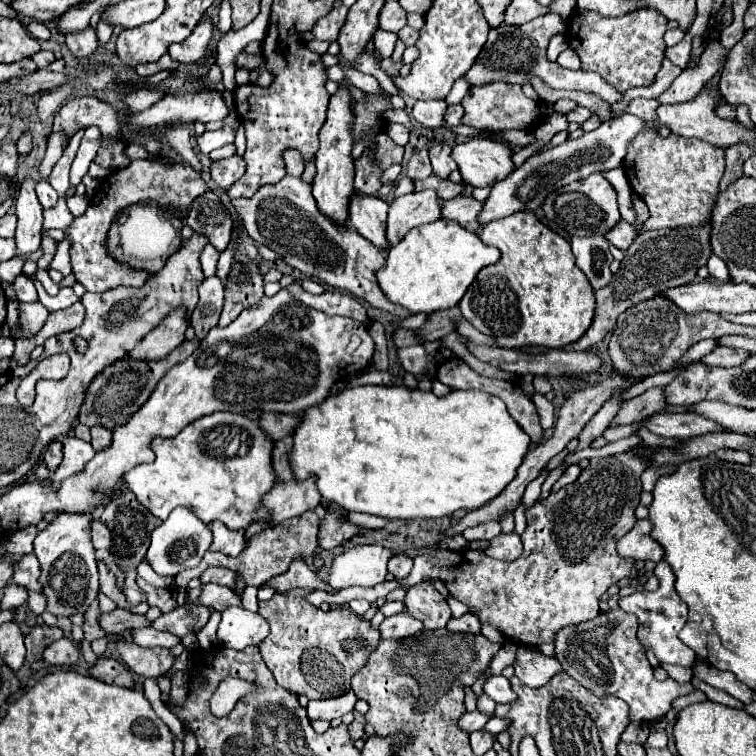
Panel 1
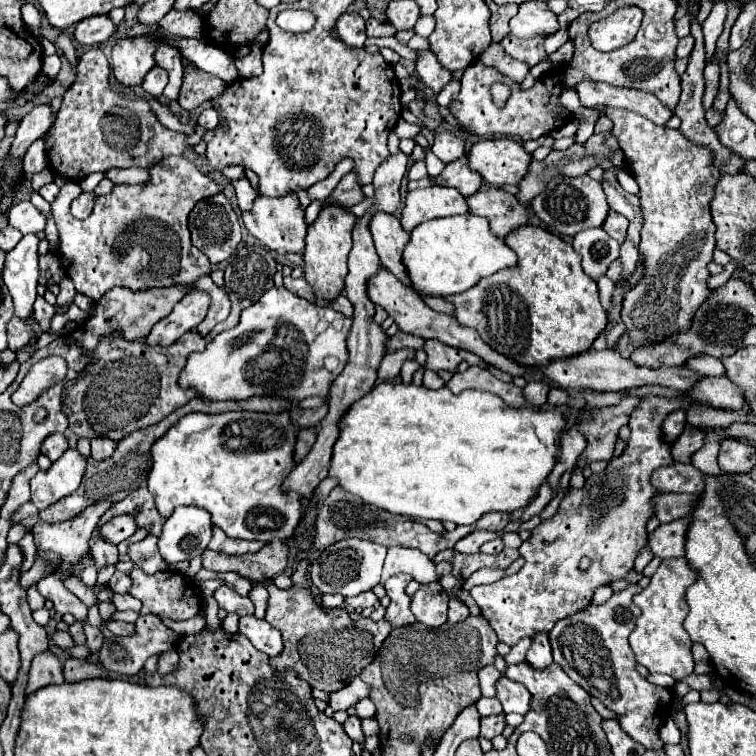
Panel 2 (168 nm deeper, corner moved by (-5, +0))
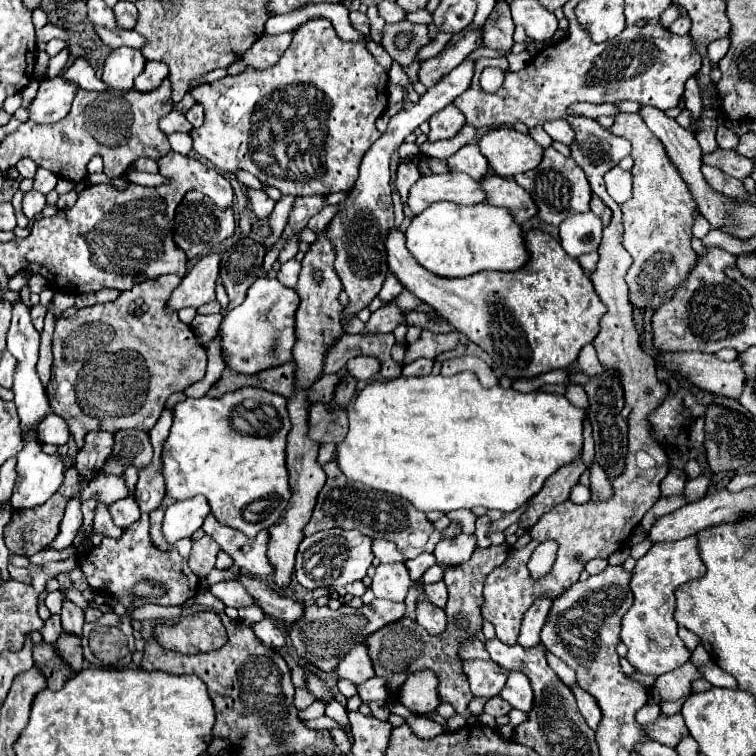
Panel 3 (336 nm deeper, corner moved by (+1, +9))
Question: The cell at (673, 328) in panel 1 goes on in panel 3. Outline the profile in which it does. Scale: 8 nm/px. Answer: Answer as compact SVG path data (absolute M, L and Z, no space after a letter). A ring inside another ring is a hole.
M620 113L610 127L612 133L626 137L632 143L632 179L634 197L622 205L624 213L624 249L632 255L632 265L626 275L630 303L642 309L658 309L664 299L682 285L688 271L696 263L696 251L690 247L692 215L698 211L686 183L668 161L662 143L640 121L638 113Z

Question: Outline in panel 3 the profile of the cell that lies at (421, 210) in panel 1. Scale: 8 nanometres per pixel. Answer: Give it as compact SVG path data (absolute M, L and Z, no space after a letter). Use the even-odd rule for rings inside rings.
M466 173L422 175L410 189L408 207L414 215L422 213L436 201L454 201L460 205L476 205L486 201L480 181L472 181Z

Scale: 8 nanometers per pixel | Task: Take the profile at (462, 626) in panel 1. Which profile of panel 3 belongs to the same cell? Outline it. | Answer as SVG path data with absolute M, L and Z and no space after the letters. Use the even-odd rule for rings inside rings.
M442 581L432 583L432 585L426 585L424 587L424 595L436 607L444 607L446 605L446 599L448 599L448 591L446 591L446 585Z

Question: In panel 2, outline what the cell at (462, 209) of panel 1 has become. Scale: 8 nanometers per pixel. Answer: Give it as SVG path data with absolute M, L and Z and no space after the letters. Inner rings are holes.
M482 188L470 198L466 198L470 214L484 216L490 222L492 234L504 238L510 230L526 224L526 208L520 206L514 194L508 194L500 188Z

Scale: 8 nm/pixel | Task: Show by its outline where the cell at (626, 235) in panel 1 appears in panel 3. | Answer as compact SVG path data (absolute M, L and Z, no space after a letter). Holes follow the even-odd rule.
M592 195L592 199L590 199L590 211L594 213L594 215L598 215L600 219L602 219L602 223L604 225L608 225L610 223L610 217L612 217L612 213L610 213L610 209L596 197L596 195Z

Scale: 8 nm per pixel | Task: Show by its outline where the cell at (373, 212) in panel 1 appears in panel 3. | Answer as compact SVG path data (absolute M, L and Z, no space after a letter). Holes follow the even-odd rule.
M392 229L386 241L388 251L388 267L400 279L400 283L412 291L418 299L428 303L440 317L444 317L456 331L464 333L472 343L480 345L494 363L502 369L502 373L510 379L518 377L536 377L538 373L548 373L554 369L566 369L576 359L580 349L594 341L600 331L600 319L606 313L604 303L598 299L590 277L584 273L580 263L574 257L564 253L562 245L542 231L528 231L526 245L530 251L528 263L510 273L502 271L482 271L460 279L446 279L428 273L420 263L412 257L406 247L406 237L398 229Z

